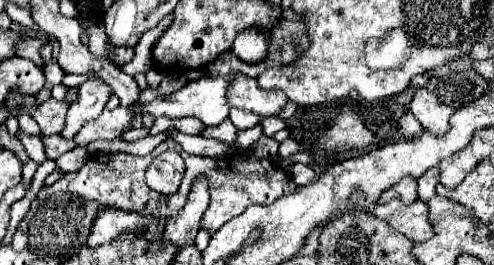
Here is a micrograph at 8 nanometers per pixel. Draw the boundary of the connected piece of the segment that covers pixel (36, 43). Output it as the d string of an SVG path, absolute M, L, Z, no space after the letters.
M26 38L20 46L18 46L18 56L24 56L24 58L30 58L34 64L38 64L38 68L44 66L42 58L40 58L40 50L44 46L44 38Z

